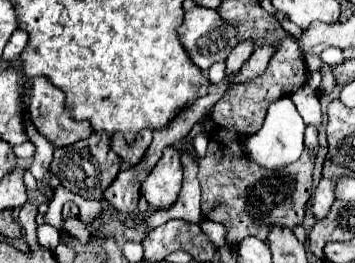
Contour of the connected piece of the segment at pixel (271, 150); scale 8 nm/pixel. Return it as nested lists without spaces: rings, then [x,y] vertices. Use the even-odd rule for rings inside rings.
[[[285,96],[277,102],[273,102],[267,110],[267,118],[261,126],[259,132],[255,132],[251,138],[245,140],[245,152],[263,168],[269,170],[277,170],[281,166],[287,166],[291,162],[295,162],[301,152],[303,152],[303,132],[305,132],[305,122],[301,118],[301,114],[297,112],[295,104]]]

